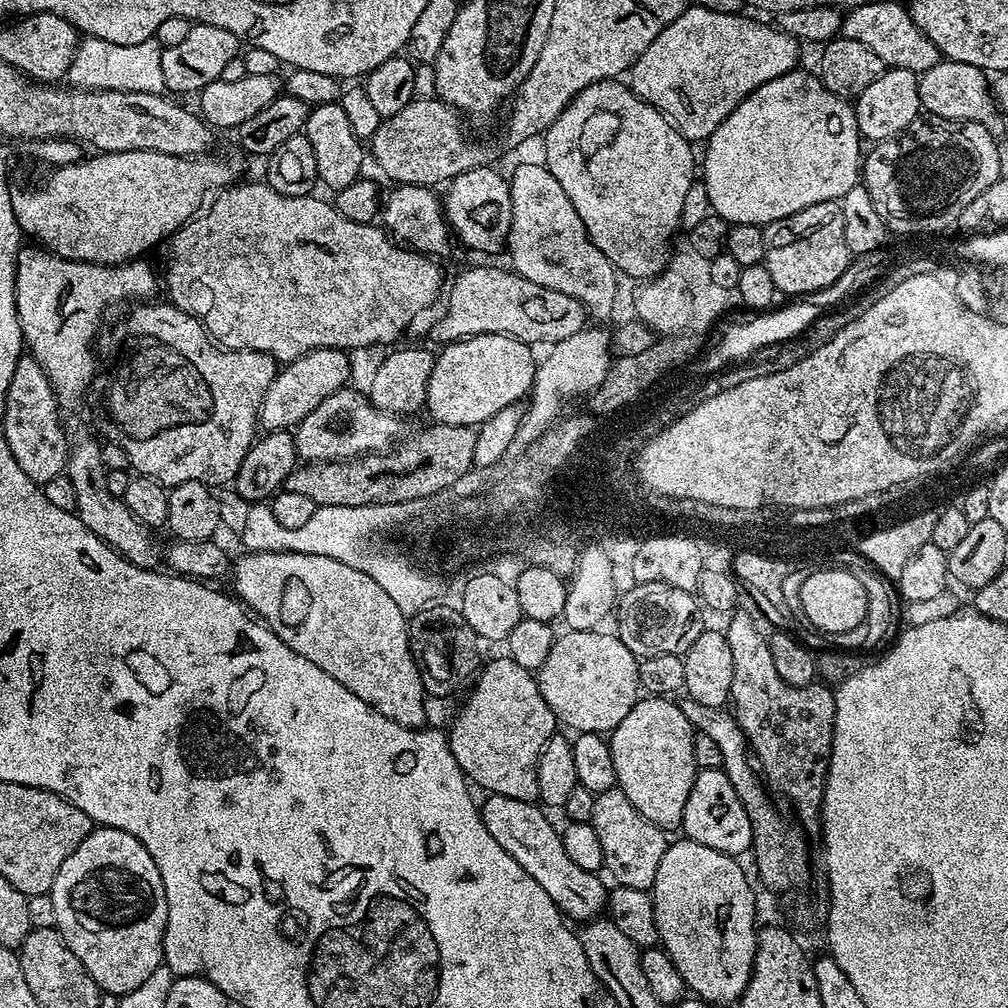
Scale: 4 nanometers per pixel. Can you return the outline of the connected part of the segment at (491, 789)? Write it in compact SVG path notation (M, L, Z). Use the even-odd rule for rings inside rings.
M502 654L483 668L484 665L452 729L446 732L447 746L465 777L477 789L485 788L483 791L493 796L535 801L536 763L544 743L557 731L558 721L542 698L537 677L510 655Z

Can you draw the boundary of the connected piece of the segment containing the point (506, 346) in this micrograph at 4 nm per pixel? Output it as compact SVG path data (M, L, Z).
M482 334L453 340L441 348L432 362L426 401L426 412L435 423L479 426L498 410L521 403L532 391L538 360L532 357L533 349L518 338Z

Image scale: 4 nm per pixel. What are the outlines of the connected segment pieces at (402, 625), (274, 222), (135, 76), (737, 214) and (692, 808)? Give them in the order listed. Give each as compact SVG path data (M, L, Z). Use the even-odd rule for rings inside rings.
M245 551L243 555L237 560L235 557L230 568L235 595L278 639L286 642L294 654L302 654L302 658L326 670L330 678L342 682L350 694L358 694L362 702L370 705L383 719L394 722L397 728L420 730L425 727L424 719L428 716L424 709L426 693L408 645L408 620L390 599L390 594L386 594L370 574L354 570L354 566L338 562L338 558L326 558L326 554Z
M267 182L239 184L223 189L215 197L217 200L212 205L209 203L203 211L193 216L178 231L172 233L166 244L168 261L164 264L164 276L162 272L163 287L164 284L168 287L167 299L186 314L190 314L195 320L200 321L204 326L204 331L221 348L264 352L277 362L287 362L297 360L302 354L319 348L353 350L352 348L368 348L371 344L392 346L399 341L396 339L411 326L412 319L419 312L426 311L436 299L438 299L437 301L441 299L446 279L444 280L443 270L436 265L439 263L433 257L425 256L424 253L416 252L403 243L397 242L383 227L377 226L375 223L350 222L350 218L342 215L329 201L327 204L326 201L319 200L319 195L316 194L290 198L278 194Z
M93 36L83 37L77 45L74 59L71 60L66 80L71 87L88 91L114 89L119 92L165 96L169 91L162 73L162 52L163 47L155 37L146 42L135 43L134 46L119 46Z
M793 70L766 82L758 90L754 90L741 102L735 110L712 131L711 136L706 141L704 156L702 152L702 182L710 194L712 212L727 220L729 225L734 224L758 224L767 226L786 218L790 214L798 214L806 206L814 206L818 202L830 202L831 200L843 200L844 196L854 185L862 180L862 137L858 130L855 107L845 97L835 96L829 88L820 81L819 75L808 72Z
M702 768L697 771L694 786L690 786L690 798L686 798L682 832L687 839L698 842L702 846L710 846L710 850L718 850L727 856L740 858L743 857L743 852L745 855L751 849L752 827L750 826L750 818L723 768L715 768L714 770Z

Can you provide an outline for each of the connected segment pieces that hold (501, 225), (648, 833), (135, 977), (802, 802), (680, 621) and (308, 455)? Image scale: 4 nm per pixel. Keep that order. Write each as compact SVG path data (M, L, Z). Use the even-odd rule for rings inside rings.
M495 167L471 168L458 174L447 185L448 193L443 193L442 203L444 217L448 219L448 227L455 239L460 240L468 248L476 252L496 252L505 247L508 242L511 226L511 186L505 173L495 172Z
M619 786L596 793L590 822L594 826L594 834L598 834L598 843L602 845L604 868L616 879L615 883L648 892L658 874L658 862L662 862L662 854L670 843L669 837L664 837L667 836L665 829L642 818Z
M93 827L82 846L62 862L50 895L54 902L56 931L66 946L74 950L78 962L86 966L101 992L119 997L130 994L130 990L136 989L164 963L164 931L168 917L166 890L162 886L162 874L158 874L158 866L154 866L154 858L146 854L146 846L142 846L134 834L117 828Z
M732 616L726 624L726 635L730 642L730 655L734 657L731 711L736 717L738 726L744 731L745 738L748 739L751 755L763 779L773 789L776 787L792 803L791 811L805 833L815 833L820 827L820 803L824 797L824 783L828 777L828 763L832 753L834 710L836 709L833 689L823 682L813 682L801 688L787 684L778 674L778 670L774 670L774 658L770 654L766 636L756 629L750 617Z
M662 582L633 583L628 593L619 597L614 608L616 627L614 632L619 636L627 650L637 658L654 654L674 654L679 656L694 646L694 638L705 631L701 617L701 605L692 592L678 590Z
M345 386L330 394L322 406L314 406L314 410L296 425L296 455L301 461L311 462L350 460L367 453L379 453L397 443L399 423L401 421L393 413L373 406L363 391L355 392L352 386Z

